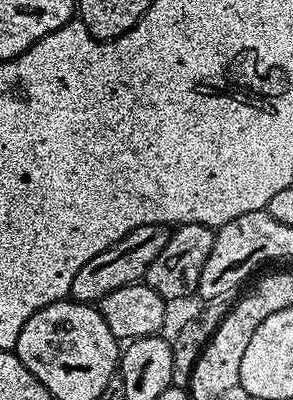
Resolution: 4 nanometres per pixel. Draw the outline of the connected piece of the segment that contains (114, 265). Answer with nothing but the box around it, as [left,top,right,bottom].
[69,226,170,304]

